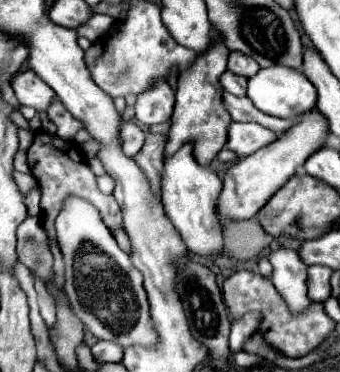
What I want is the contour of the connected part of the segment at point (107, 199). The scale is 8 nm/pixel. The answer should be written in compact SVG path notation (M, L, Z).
M37 132L27 154L29 154L31 174L35 176L39 188L41 188L41 222L43 222L43 228L45 228L47 236L53 242L57 242L53 222L55 222L57 214L61 212L61 206L63 206L65 198L69 198L69 196L85 198L87 202L91 202L101 212L101 218L111 232L123 228L123 216L121 216L121 208L117 206L117 200L111 194L103 194L97 188L97 178L91 172L91 168L87 164L87 158L83 156L83 152L79 150L79 146L75 142L63 140L59 136L49 136L47 132Z

